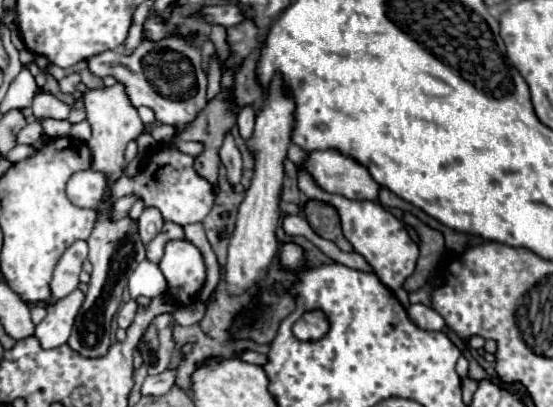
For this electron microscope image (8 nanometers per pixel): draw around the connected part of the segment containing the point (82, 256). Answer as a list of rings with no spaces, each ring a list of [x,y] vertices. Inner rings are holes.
[[[75,241],[61,257],[53,281],[51,281],[51,295],[45,305],[53,305],[55,301],[67,297],[67,293],[75,291],[79,285],[79,271],[83,261],[87,259],[87,241]]]

